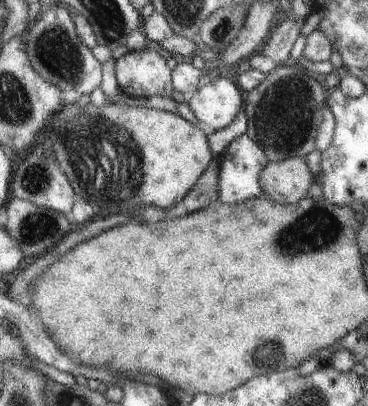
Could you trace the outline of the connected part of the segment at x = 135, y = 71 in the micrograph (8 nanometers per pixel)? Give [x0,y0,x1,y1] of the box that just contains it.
[114,47,173,97]

